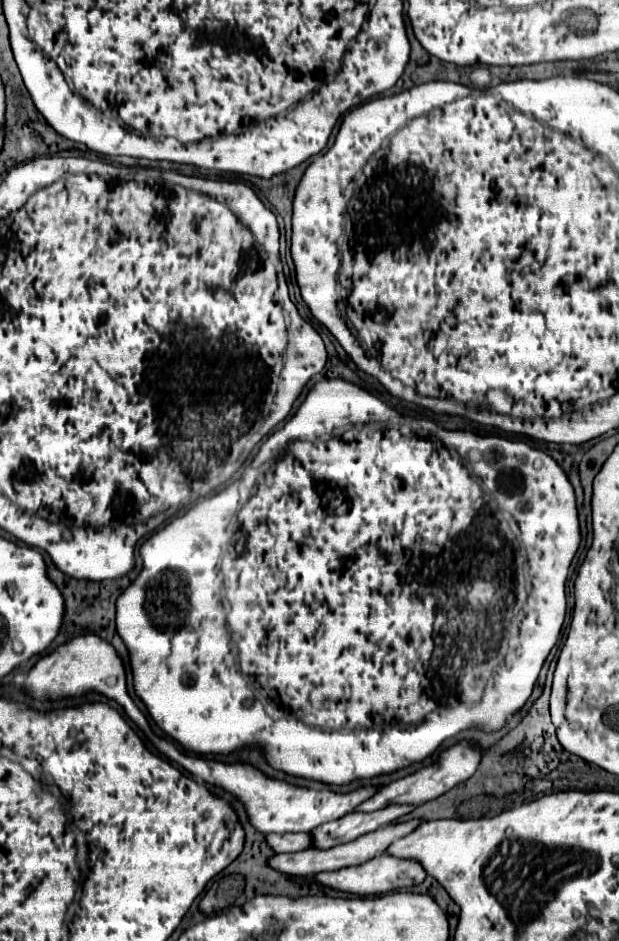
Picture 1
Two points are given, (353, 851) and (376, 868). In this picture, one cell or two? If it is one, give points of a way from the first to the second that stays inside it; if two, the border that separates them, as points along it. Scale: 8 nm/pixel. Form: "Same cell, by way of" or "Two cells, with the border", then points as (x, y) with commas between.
Two cells, with the border (314, 878), (316, 874), (321, 874), (322, 872), (333, 872), (342, 870), (342, 868), (361, 866), (372, 860), (372, 858), (377, 858), (387, 853)

